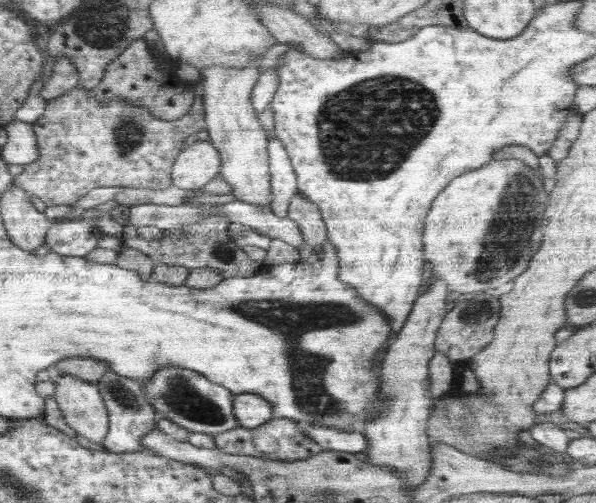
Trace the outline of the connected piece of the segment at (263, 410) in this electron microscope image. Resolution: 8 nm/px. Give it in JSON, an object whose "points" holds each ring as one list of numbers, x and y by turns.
{"points":[[253,393,233,397,233,413,237,424,245,429,254,429,273,418,273,405]]}

